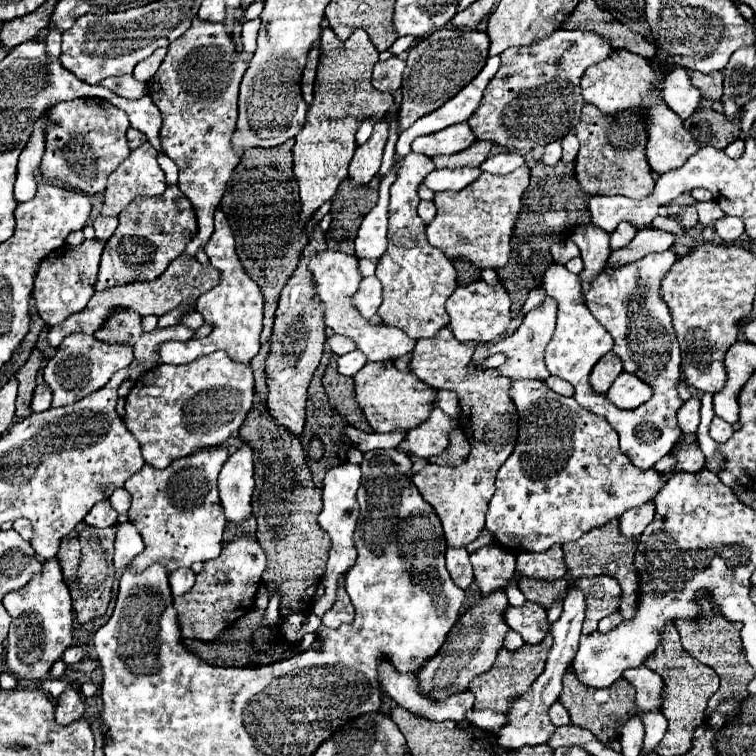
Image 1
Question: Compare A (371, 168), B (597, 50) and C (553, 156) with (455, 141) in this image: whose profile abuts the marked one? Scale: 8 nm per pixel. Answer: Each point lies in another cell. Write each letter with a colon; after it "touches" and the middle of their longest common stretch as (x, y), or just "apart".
A: apart
B: touches (471, 131)
C: apart

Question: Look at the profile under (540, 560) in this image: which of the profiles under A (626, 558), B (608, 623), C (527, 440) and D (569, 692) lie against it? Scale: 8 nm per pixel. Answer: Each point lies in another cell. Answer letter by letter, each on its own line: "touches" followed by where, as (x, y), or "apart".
A: touches (564, 560)
B: apart
C: touches (541, 551)
D: apart

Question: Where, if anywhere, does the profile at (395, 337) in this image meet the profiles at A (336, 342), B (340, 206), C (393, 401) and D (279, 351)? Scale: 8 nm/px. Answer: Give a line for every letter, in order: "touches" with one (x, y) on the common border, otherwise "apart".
A: touches (344, 336)
B: touches (340, 251)
C: touches (380, 360)
D: touches (313, 287)

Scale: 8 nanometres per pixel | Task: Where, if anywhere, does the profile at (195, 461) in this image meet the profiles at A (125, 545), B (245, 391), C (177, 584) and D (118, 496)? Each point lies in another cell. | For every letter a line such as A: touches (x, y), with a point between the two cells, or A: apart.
A: touches (141, 538)
B: touches (182, 456)
C: touches (179, 568)
D: touches (130, 499)

